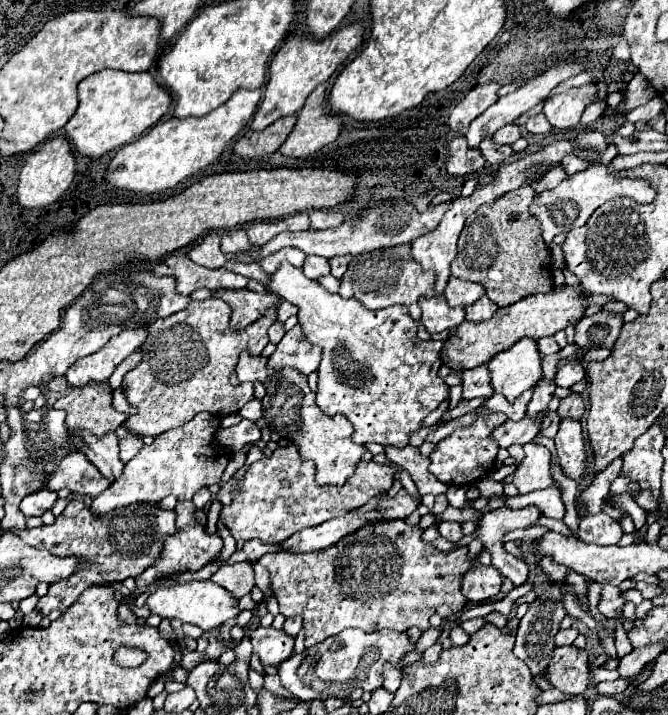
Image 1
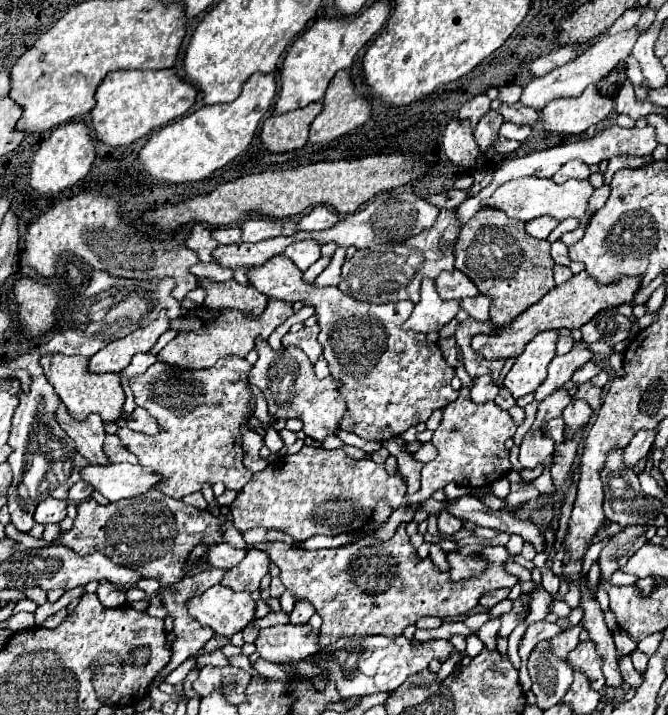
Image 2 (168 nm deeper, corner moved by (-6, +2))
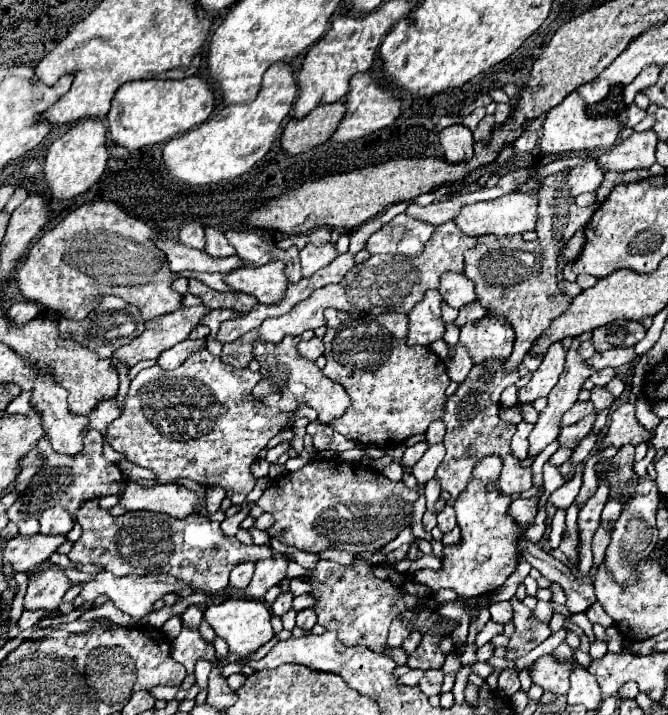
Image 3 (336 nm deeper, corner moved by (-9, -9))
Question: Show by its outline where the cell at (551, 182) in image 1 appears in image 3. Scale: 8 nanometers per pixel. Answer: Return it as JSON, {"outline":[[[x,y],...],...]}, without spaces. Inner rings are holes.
{"outline":[[[588,158],[582,166],[576,166],[570,170],[568,184],[572,190],[572,196],[578,196],[582,192],[596,192],[602,184],[604,170],[598,166],[596,158]]]}

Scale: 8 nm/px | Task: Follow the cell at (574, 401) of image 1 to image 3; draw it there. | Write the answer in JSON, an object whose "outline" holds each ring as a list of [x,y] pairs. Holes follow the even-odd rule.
{"outline":[[[594,386],[592,388],[592,404],[594,404],[594,408],[596,408],[596,412],[602,412],[602,410],[606,410],[606,408],[610,408],[612,406],[612,402],[614,402],[614,396],[606,390],[606,388],[600,388],[600,386]]]}

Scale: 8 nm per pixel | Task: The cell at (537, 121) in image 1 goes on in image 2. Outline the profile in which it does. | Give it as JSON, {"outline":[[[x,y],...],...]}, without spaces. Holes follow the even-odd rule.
{"outline":[[[503,103],[501,109],[499,109],[499,113],[503,115],[505,121],[517,123],[517,125],[529,125],[529,127],[537,127],[539,117],[541,117],[541,113],[537,109],[523,107],[521,103],[513,103],[513,105]]]}

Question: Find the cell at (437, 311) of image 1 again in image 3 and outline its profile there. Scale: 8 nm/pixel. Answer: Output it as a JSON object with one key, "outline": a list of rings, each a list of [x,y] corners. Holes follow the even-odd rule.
{"outline":[[[428,290],[424,298],[408,312],[408,344],[424,344],[430,346],[432,342],[444,336],[444,322],[440,316],[440,302],[442,296],[438,290]]]}

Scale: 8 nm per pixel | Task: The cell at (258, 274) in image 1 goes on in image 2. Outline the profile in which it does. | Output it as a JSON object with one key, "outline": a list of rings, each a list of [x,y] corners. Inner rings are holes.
{"outline":[[[199,262],[193,265],[190,271],[199,278],[208,278],[217,282],[223,282],[233,278],[232,269],[222,267],[214,262]]]}

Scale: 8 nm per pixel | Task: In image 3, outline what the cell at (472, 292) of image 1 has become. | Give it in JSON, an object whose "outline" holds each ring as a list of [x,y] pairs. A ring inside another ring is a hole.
{"outline":[[[452,272],[442,274],[440,276],[438,292],[442,294],[442,298],[452,308],[462,308],[462,306],[466,306],[466,304],[470,304],[470,302],[476,300],[474,284],[464,274],[452,274]]]}

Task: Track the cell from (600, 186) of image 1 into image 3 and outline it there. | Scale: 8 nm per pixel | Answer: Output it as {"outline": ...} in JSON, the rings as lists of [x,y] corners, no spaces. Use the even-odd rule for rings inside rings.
{"outline":[[[510,192],[510,194],[500,196],[496,200],[462,206],[462,210],[454,218],[454,222],[468,236],[484,236],[484,234],[514,236],[514,234],[522,234],[526,230],[534,230],[534,226],[536,226],[536,208],[538,208],[536,196],[530,196],[528,192]]]}

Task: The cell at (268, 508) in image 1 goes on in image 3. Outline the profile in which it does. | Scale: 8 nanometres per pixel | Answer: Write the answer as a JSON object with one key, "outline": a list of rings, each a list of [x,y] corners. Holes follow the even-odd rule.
{"outline":[[[315,460],[300,468],[298,472],[288,472],[274,480],[270,488],[256,502],[264,512],[274,516],[274,526],[268,534],[276,536],[282,544],[294,546],[302,552],[322,552],[328,548],[344,552],[378,552],[388,542],[392,542],[400,530],[410,526],[414,502],[418,500],[418,490],[410,490],[404,482],[392,482],[386,476],[374,472],[360,464],[348,464],[338,460]]]}

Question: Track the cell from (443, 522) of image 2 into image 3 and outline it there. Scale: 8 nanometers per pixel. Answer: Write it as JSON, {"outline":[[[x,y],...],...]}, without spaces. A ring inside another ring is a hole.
{"outline":[[[446,504],[446,508],[438,514],[438,528],[440,528],[442,532],[450,532],[454,526],[456,526],[456,512],[454,512],[454,506]]]}

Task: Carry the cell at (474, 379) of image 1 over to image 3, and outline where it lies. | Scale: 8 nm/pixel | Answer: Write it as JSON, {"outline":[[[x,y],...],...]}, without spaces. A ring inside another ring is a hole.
{"outline":[[[486,314],[482,320],[462,326],[460,344],[468,348],[474,362],[486,358],[508,358],[514,346],[514,330],[506,320]]]}

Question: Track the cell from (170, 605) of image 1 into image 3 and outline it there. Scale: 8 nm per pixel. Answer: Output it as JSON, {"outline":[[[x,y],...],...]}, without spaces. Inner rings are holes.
{"outline":[[[230,598],[224,604],[210,606],[206,610],[204,618],[210,622],[210,626],[214,628],[214,632],[228,642],[230,652],[234,652],[240,658],[254,654],[260,646],[264,646],[266,642],[270,642],[270,638],[274,636],[272,622],[270,622],[272,612],[270,612],[270,608],[262,600],[248,600],[248,598],[234,600],[234,598]]]}

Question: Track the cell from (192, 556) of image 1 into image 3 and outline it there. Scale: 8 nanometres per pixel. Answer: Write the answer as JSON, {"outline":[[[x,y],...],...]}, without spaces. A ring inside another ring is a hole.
{"outline":[[[244,562],[244,564],[238,564],[232,572],[230,572],[230,586],[238,588],[238,590],[244,590],[250,580],[252,580],[252,574],[254,574],[254,566],[252,562]]]}

